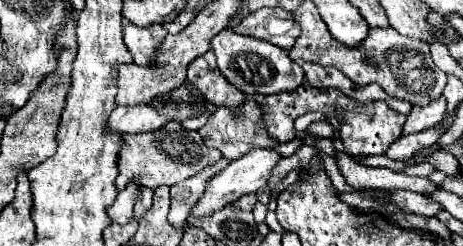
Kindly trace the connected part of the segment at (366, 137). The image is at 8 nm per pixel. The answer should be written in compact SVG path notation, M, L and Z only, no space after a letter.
M303 83L294 91L285 91L285 93L275 93L267 95L261 101L263 113L265 113L265 125L269 135L277 137L281 143L291 141L297 137L297 131L293 127L295 119L309 113L309 111L321 111L325 115L333 115L339 121L339 139L343 141L345 153L347 155L381 155L387 151L387 147L399 139L405 115L395 113L387 103L383 101L371 101L371 103L357 103L351 97L345 97L337 89L315 89L306 83Z

